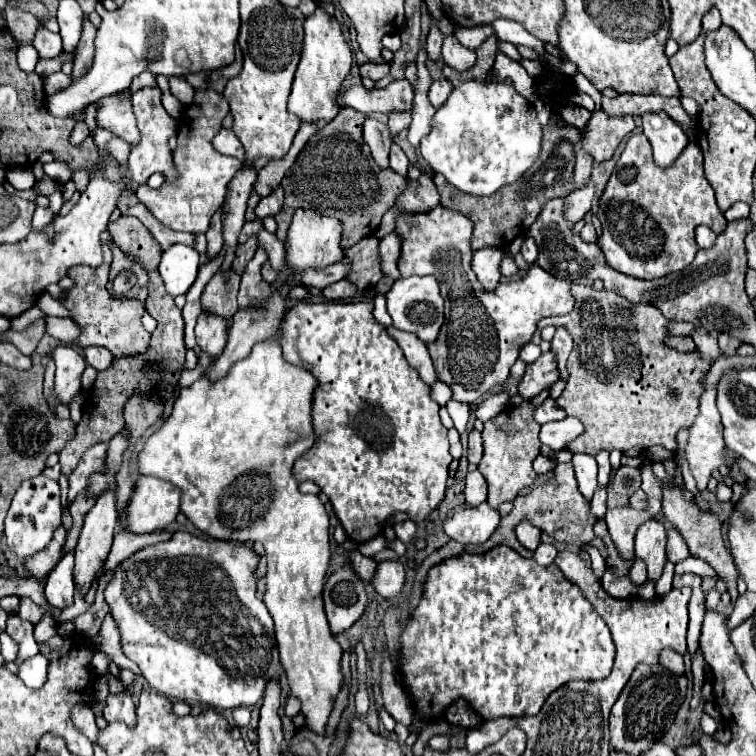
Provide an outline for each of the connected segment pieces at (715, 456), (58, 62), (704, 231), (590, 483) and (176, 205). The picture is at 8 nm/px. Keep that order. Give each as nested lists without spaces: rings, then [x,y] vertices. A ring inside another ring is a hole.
[[[714,388],[702,394],[700,414],[688,430],[690,438],[682,452],[682,458],[686,458],[700,492],[706,490],[712,470],[720,470],[726,466],[722,460],[722,450],[724,450],[722,422],[714,396],[716,396]]]
[[[62,53],[63,55],[57,56],[53,59],[42,59],[39,58],[35,72],[42,77],[48,76],[52,73],[61,71],[64,63],[71,62],[74,60],[74,54]]]
[[[698,226],[696,228],[696,242],[700,248],[712,248],[714,246],[714,232],[710,232],[710,228],[704,228],[704,226]]]
[[[574,454],[572,464],[574,464],[578,488],[584,494],[584,498],[590,500],[596,486],[598,486],[598,482],[596,482],[596,460],[594,460],[594,456],[588,456],[588,454]]]
[[[196,90],[194,92],[194,102],[182,112],[182,116],[178,118],[178,144],[174,150],[174,164],[178,168],[178,180],[176,184],[162,184],[160,188],[150,188],[148,184],[138,186],[138,200],[142,204],[146,204],[146,208],[150,208],[150,212],[164,224],[170,228],[176,228],[180,232],[190,232],[190,234],[205,234],[209,228],[210,220],[215,212],[224,203],[226,194],[226,186],[228,182],[234,178],[234,172],[238,172],[238,168],[242,166],[240,160],[224,156],[220,152],[214,152],[212,146],[212,138],[216,136],[216,132],[222,128],[222,118],[228,114],[228,100],[216,92],[216,90]]]

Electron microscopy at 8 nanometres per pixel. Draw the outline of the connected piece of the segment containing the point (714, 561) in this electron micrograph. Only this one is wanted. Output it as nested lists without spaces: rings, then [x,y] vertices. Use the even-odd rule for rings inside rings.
[[[674,482],[662,484],[662,514],[664,520],[668,520],[686,540],[690,554],[696,558],[706,560],[716,574],[728,584],[728,594],[730,594],[730,606],[734,606],[736,598],[738,598],[738,590],[736,590],[736,580],[738,580],[738,570],[734,568],[732,562],[732,554],[726,550],[722,534],[720,534],[720,522],[716,518],[716,514],[712,514],[710,510],[702,510],[690,494],[686,494],[682,488],[678,488]]]

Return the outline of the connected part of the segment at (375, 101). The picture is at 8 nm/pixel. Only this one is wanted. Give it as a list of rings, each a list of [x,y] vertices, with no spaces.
[[[394,80],[382,90],[370,90],[366,86],[352,86],[344,92],[344,106],[352,106],[364,114],[392,114],[392,112],[408,112],[412,110],[414,90],[410,82]]]

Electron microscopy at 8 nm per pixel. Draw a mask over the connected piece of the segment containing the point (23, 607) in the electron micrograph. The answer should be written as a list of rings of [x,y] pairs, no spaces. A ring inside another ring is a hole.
[[[22,597],[20,599],[20,608],[18,609],[17,615],[20,616],[22,620],[27,620],[36,624],[46,613],[49,613],[55,619],[58,619],[60,612],[60,609],[55,608],[48,603],[44,606],[38,606],[30,598]]]

